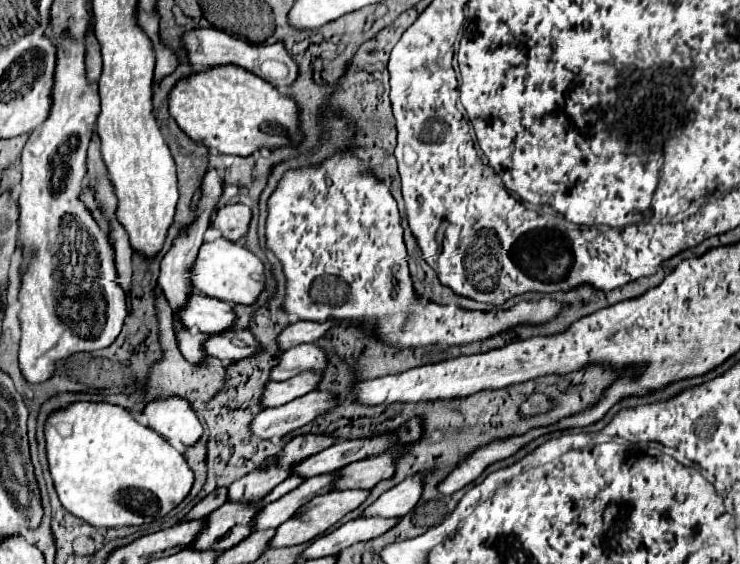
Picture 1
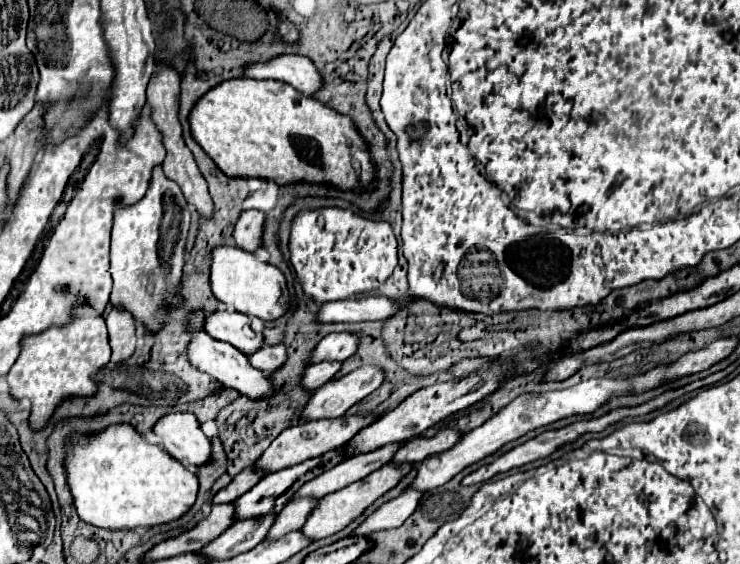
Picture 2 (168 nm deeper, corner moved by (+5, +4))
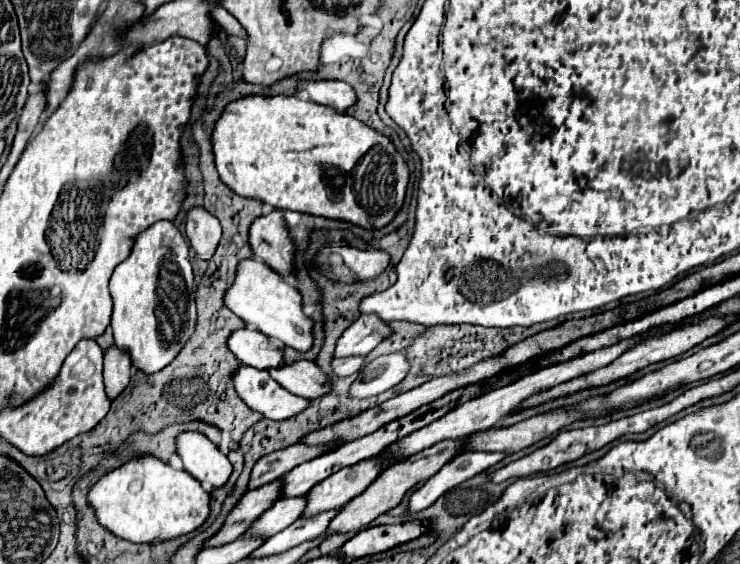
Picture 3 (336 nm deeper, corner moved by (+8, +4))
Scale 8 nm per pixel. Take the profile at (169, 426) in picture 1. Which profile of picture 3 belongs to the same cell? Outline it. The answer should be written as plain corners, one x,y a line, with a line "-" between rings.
188,431
178,435
178,455
184,461
186,471
204,487
210,487
210,491
224,487
232,475
228,457
202,433

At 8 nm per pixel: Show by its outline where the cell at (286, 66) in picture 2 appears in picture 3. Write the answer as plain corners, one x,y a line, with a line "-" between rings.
302,81
298,97
328,105
338,113
346,113
356,103
354,89
342,81

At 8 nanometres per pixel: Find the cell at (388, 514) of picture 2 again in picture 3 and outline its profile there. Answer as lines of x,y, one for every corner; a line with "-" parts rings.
468,451
458,455
452,463
448,463
444,469
440,469
432,479
424,483
422,489
410,495
410,511
418,513
426,507
430,507
440,495
450,491
452,487
458,487
460,483
472,479
474,475
490,469
492,465
500,463
508,453
484,453
484,451

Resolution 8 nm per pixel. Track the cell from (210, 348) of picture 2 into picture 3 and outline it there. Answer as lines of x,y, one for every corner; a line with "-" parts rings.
242,365
234,375
236,391
246,401
246,405
258,413
262,413
268,419
284,421
292,415
298,415
304,411
304,407
310,407
312,403
304,397
296,397
280,383
276,383
268,371
260,371
254,367

